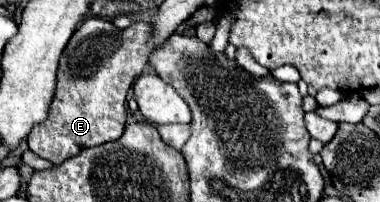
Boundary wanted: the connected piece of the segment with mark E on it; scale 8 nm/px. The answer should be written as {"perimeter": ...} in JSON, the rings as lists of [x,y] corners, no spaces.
{"perimeter":[[[95,16],[87,18],[75,30],[65,52],[61,54],[59,70],[57,70],[57,88],[51,100],[49,116],[45,122],[33,126],[33,130],[27,136],[27,146],[37,156],[53,164],[61,164],[63,160],[77,156],[85,148],[93,148],[121,138],[125,130],[125,118],[127,118],[125,98],[135,78],[141,76],[145,68],[145,52],[149,52],[149,36],[151,36],[151,28],[147,22],[133,22],[129,28],[119,30],[115,24],[111,24],[105,18],[95,18]]]}

